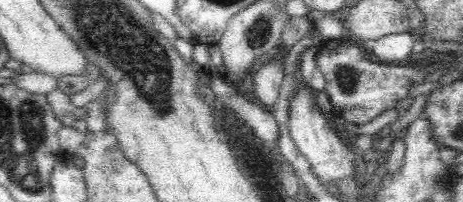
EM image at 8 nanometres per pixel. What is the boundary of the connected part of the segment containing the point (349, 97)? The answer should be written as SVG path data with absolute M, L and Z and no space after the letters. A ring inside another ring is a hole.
M342 39L321 41L318 44L317 66L325 78L325 91L329 95L333 112L347 122L363 125L393 108L399 99L407 96L411 87L423 83L425 70L377 64L368 56L366 47L351 45Z

